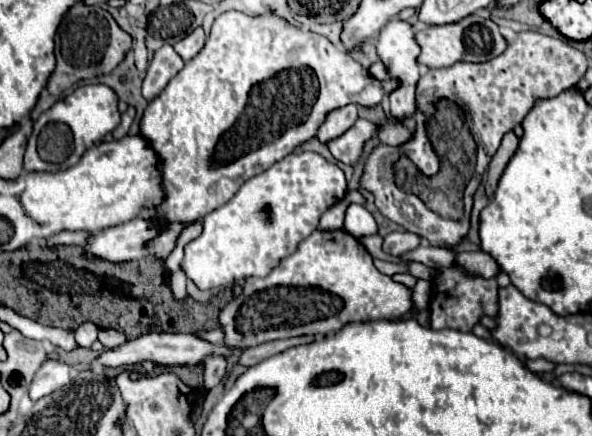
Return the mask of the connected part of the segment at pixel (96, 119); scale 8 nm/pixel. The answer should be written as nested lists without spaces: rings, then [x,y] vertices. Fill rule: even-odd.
[[[85,85],[75,89],[69,97],[65,97],[63,101],[56,102],[49,110],[44,112],[34,122],[33,133],[29,137],[27,143],[27,153],[25,153],[25,171],[57,171],[66,169],[79,162],[81,153],[87,151],[89,147],[93,147],[97,141],[101,141],[107,133],[111,133],[115,127],[119,125],[119,111],[117,111],[117,95],[113,89],[109,89],[107,85]],[[51,121],[57,123],[65,123],[71,127],[73,133],[73,151],[71,155],[60,164],[47,163],[39,157],[37,152],[37,139],[41,130]]]

